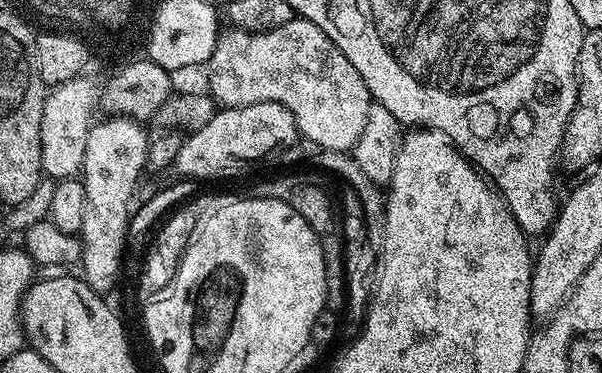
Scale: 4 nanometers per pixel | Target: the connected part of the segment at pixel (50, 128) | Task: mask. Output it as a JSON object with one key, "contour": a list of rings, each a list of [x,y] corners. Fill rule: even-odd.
{"contour":[[[74,76],[69,82],[54,85],[46,93],[41,110],[41,166],[44,177],[75,178],[80,175],[85,158],[85,138],[91,129],[91,110],[96,108],[101,98],[101,88],[87,77]]]}

